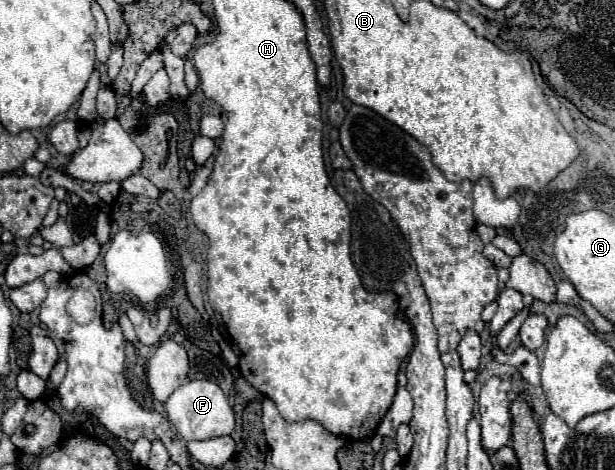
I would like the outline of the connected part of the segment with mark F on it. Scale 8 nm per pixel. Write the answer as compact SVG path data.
M187 381L179 389L173 391L169 401L165 403L169 421L173 423L175 431L181 435L183 441L193 441L193 439L213 439L213 437L223 437L231 435L235 427L235 413L233 407L229 405L227 395L221 391L219 385L211 381Z

